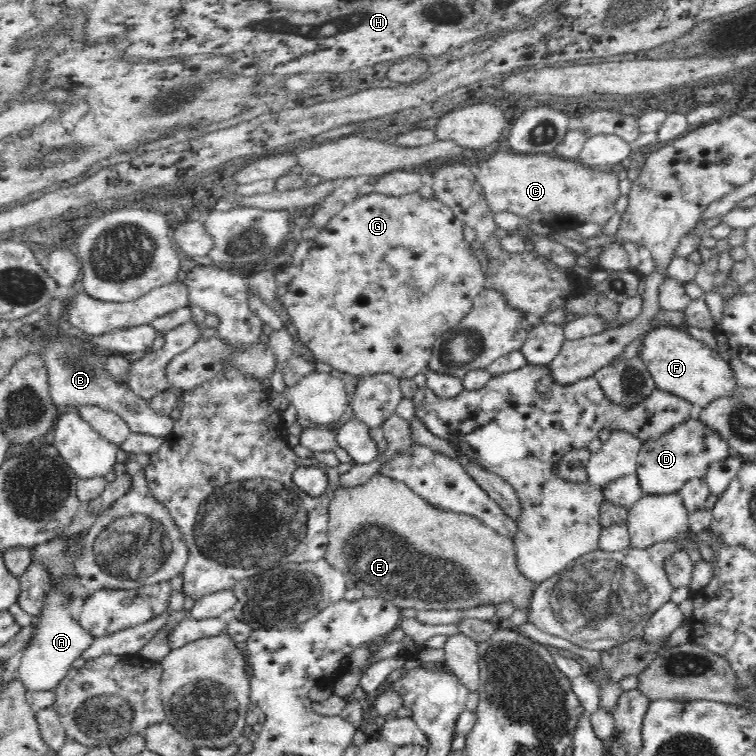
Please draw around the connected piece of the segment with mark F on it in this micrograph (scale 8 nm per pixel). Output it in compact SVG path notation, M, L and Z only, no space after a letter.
M656 326L645 334L643 341L638 355L654 377L656 388L689 400L696 413L712 400L726 396L730 398L735 391L742 389L736 382L729 361L704 342L692 339L686 332L680 332L672 326Z

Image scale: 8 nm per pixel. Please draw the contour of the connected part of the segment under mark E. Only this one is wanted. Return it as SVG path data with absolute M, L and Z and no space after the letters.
M376 473L370 480L362 486L356 488L338 488L334 491L330 506L328 507L328 534L329 544L325 554L325 559L334 567L344 573L348 581L352 580L355 586L363 591L364 596L375 596L393 602L400 608L415 608L416 610L464 610L480 606L480 604L493 603L499 604L514 601L514 607L529 611L529 602L533 590L537 583L528 580L518 568L516 562L516 549L512 539L496 534L496 531L486 526L479 518L450 512L449 510L440 510L432 506L427 500L420 498L404 482L389 478L388 473Z

